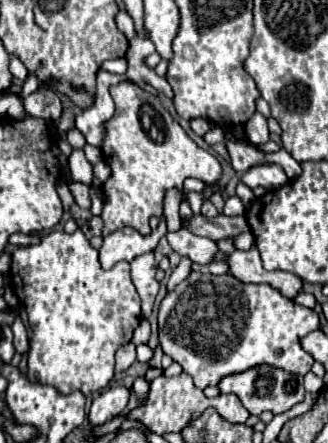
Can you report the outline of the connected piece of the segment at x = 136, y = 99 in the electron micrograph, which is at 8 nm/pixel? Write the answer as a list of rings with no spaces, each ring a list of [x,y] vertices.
[[[122,81],[110,87],[116,103],[114,117],[104,123],[102,157],[110,165],[112,175],[104,183],[104,231],[108,235],[120,227],[134,227],[140,233],[150,233],[148,219],[162,215],[164,191],[180,187],[186,177],[198,177],[206,185],[220,179],[222,167],[206,149],[198,147],[180,123],[162,107],[156,95],[140,89],[136,83]]]

